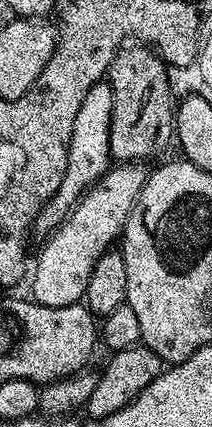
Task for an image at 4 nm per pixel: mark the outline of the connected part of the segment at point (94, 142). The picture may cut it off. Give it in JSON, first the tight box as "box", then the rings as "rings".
{"box":[45,81,112,220],"rings":[[[109,81],[98,82],[80,104],[80,112],[76,112],[76,124],[72,124],[72,140],[70,141],[70,159],[64,180],[54,194],[54,199],[47,204],[45,213],[51,214],[54,220],[66,217],[74,208],[74,203],[86,193],[87,188],[105,174],[112,165],[110,157],[110,117],[112,116],[112,88]]]}

